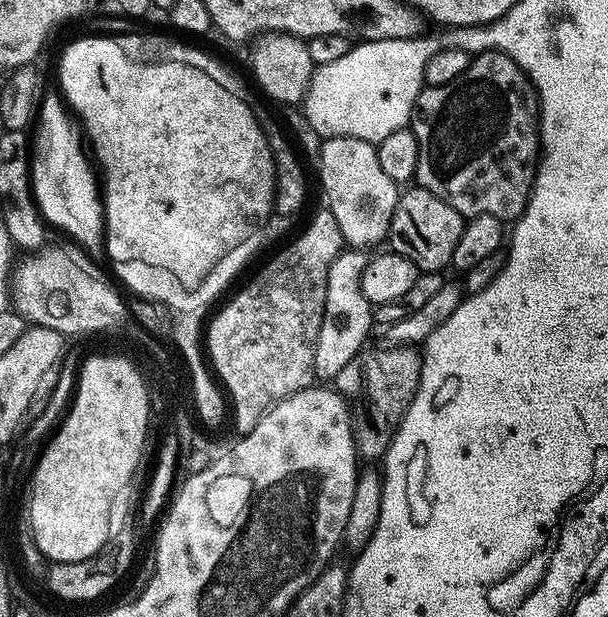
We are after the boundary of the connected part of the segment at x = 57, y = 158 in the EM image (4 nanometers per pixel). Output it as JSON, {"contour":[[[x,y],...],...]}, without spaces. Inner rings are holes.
{"contour":[[[56,89],[48,93],[46,91],[42,95],[36,126],[37,133],[33,132],[31,136],[31,187],[40,215],[48,225],[53,224],[57,228],[64,227],[66,232],[86,250],[91,259],[102,261],[106,257],[106,215],[101,199],[99,178],[96,171],[94,174],[83,150],[85,140],[82,129]]]}

